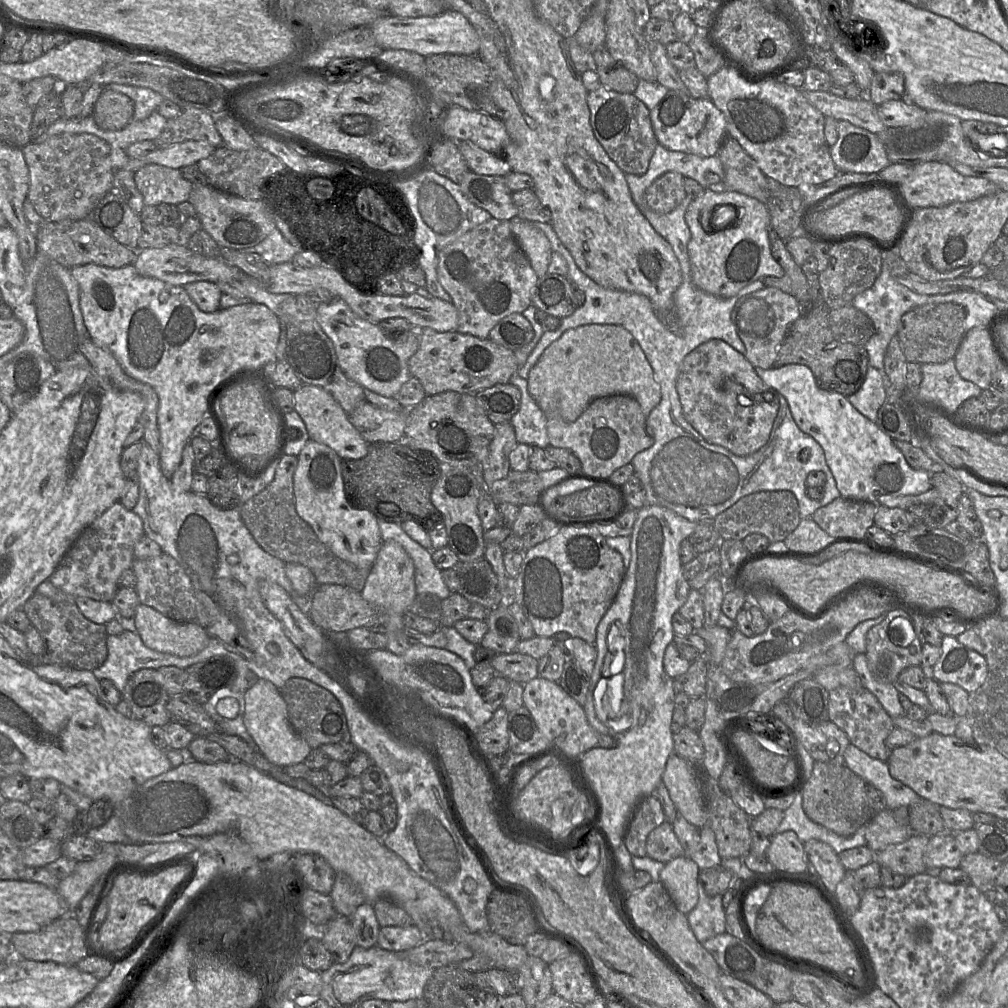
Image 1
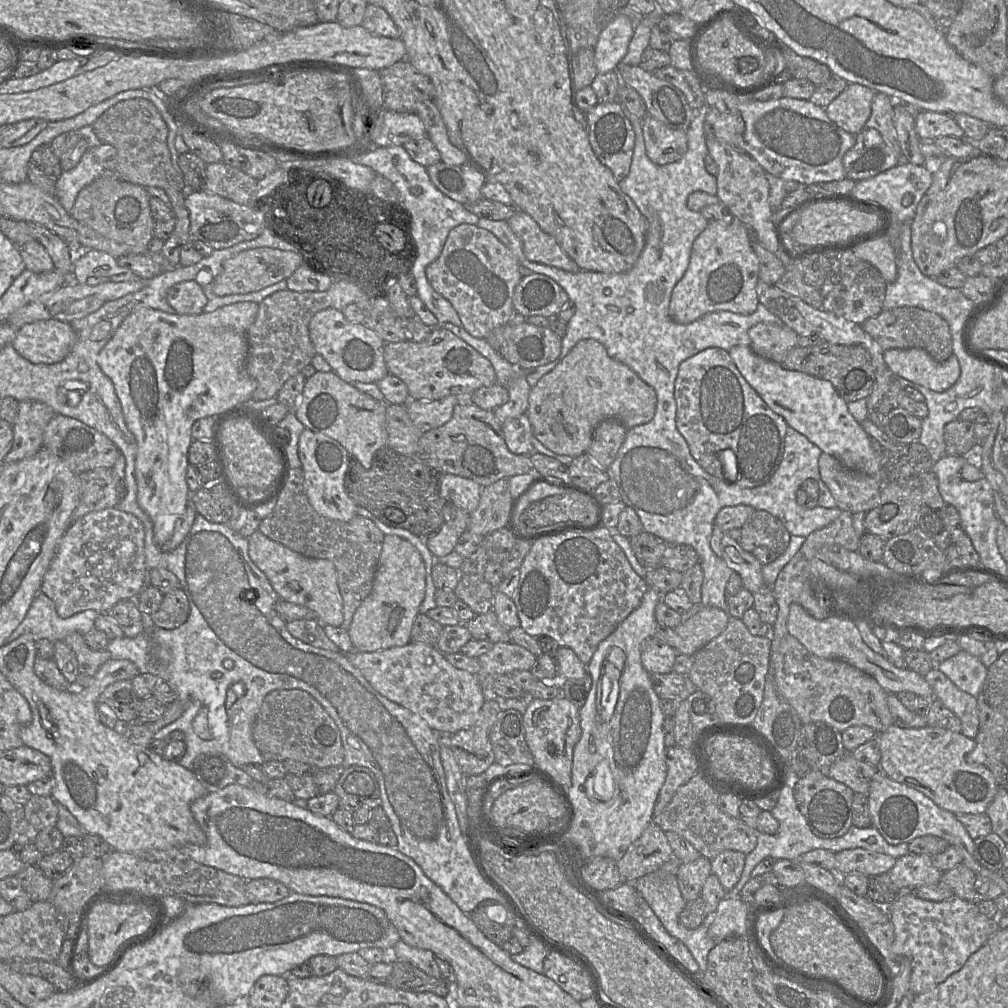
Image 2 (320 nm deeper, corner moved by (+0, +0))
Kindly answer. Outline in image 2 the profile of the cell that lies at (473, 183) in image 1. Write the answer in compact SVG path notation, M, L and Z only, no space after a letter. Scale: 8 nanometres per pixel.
M440 161L427 167L427 172L442 193L461 204L470 204L482 198L485 177L467 163L448 165Z

